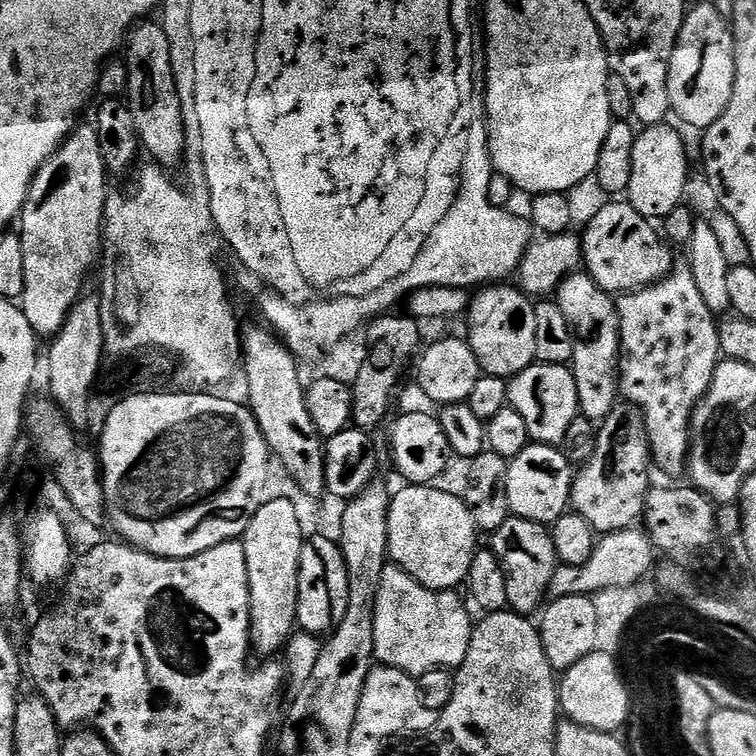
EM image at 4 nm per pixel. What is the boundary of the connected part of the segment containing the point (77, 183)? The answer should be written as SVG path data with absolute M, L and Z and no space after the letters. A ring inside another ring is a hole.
M91 123L82 124L73 127L59 148L37 169L18 217L25 266L22 307L26 322L30 322L40 338L52 338L60 331L68 312L80 299L84 279L91 268L93 271L101 249L104 201L110 187L104 178L106 169L96 129Z

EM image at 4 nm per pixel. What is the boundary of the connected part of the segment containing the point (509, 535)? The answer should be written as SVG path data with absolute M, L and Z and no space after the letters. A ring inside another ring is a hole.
M509 515L508 520L491 533L490 540L492 553L498 562L502 562L502 570L506 574L508 608L513 612L532 614L536 607L539 609L545 603L550 578L554 578L554 570L558 566L551 531L533 520Z

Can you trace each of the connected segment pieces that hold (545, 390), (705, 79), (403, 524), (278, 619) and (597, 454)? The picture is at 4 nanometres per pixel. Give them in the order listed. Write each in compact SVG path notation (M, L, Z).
M534 362L508 380L508 404L526 421L528 439L539 444L563 445L570 422L581 415L578 386L568 364Z
M696 4L686 12L679 21L668 59L670 106L681 125L703 130L720 117L730 102L734 88L734 42L729 21L720 17L714 5Z
M408 484L400 493L391 497L388 506L388 555L391 563L410 574L422 586L432 588L436 592L456 590L467 581L470 562L478 550L476 536L478 529L472 512L459 495L443 492L440 486L426 484Z
M286 498L280 500L265 499L260 509L247 520L248 529L244 531L242 543L246 554L246 574L250 590L250 631L252 631L252 648L261 652L261 657L270 658L283 649L297 627L298 610L298 566L305 536L298 524L297 512Z
M617 402L605 420L599 421L594 454L579 465L572 481L571 511L577 512L597 533L620 532L635 525L644 515L644 503L650 487L648 471L654 468L652 446L648 437L644 414L637 404Z

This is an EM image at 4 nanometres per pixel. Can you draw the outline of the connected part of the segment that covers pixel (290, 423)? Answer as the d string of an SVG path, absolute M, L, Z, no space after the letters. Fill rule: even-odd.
M268 326L245 327L242 332L242 376L248 379L246 403L268 443L269 453L280 459L291 483L306 494L321 497L325 484L325 437L310 418L305 381L300 381L297 357Z

